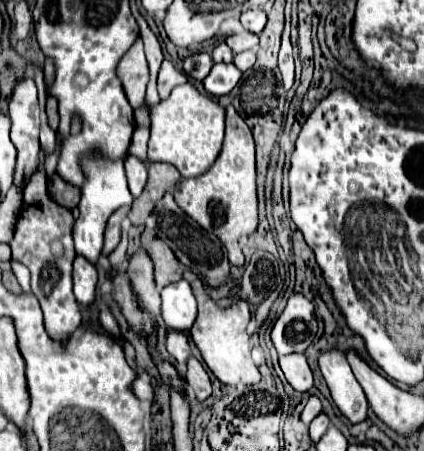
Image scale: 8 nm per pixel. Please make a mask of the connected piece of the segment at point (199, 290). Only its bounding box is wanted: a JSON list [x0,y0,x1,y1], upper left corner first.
[183,271,261,385]

